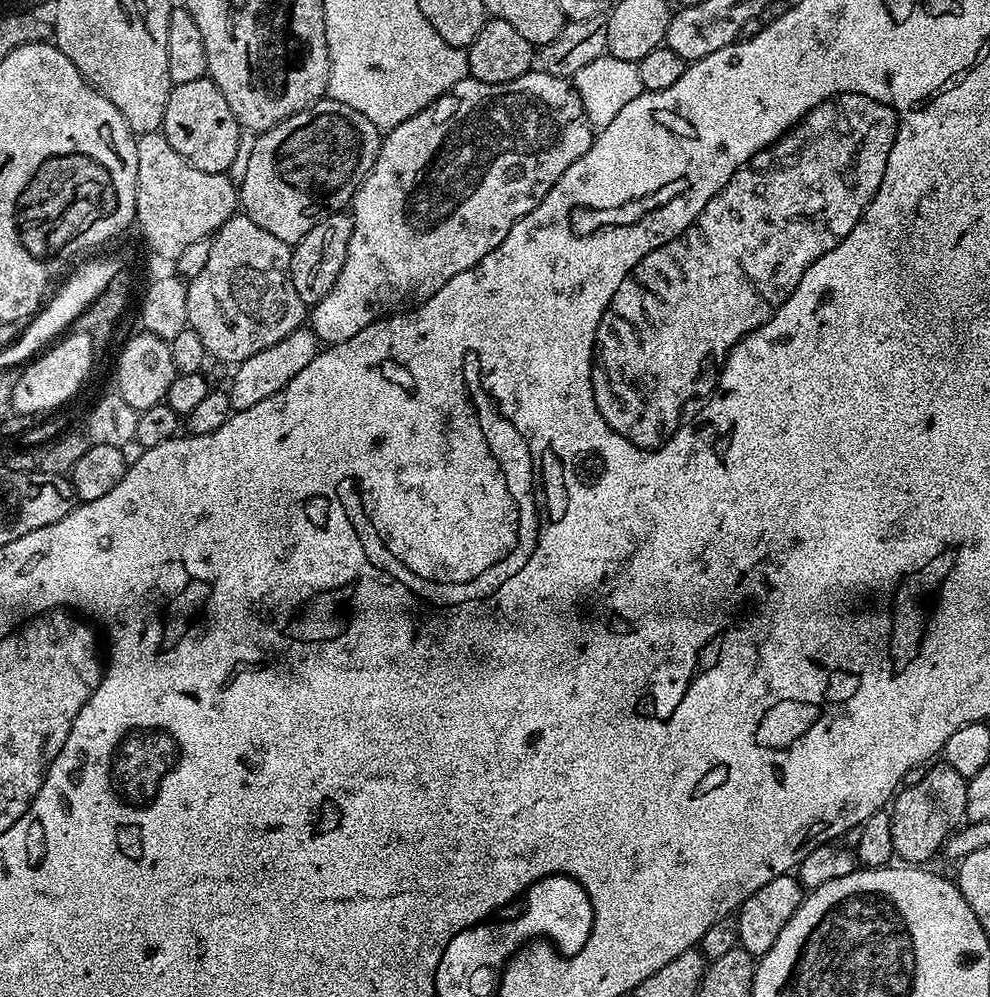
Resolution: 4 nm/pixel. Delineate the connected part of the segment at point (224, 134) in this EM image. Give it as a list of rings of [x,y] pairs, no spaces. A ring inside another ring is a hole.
[[[210,79],[182,82],[173,87],[170,98],[166,102],[164,115],[164,137],[198,170],[206,170],[210,174],[227,173],[228,167],[236,160],[240,148],[242,152],[242,129],[234,118],[234,110],[226,106],[226,98],[222,98],[222,90]]]

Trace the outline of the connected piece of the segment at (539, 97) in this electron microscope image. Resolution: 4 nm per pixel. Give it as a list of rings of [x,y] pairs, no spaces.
[[[529,70],[508,84],[459,80],[426,110],[406,118],[402,126],[381,139],[378,158],[350,205],[354,234],[350,234],[346,262],[330,294],[311,305],[312,331],[328,346],[346,342],[376,320],[411,309],[438,294],[454,274],[470,270],[497,248],[514,222],[530,214],[554,182],[586,154],[593,139],[594,129],[584,113],[582,98],[565,77]]]

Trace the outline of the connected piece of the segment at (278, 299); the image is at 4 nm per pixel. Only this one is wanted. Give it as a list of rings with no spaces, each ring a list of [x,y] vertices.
[[[234,214],[211,237],[210,258],[206,258],[206,266],[202,271],[187,281],[188,327],[195,330],[198,338],[202,338],[202,346],[206,346],[209,357],[214,361],[235,366],[246,358],[274,346],[286,334],[301,327],[306,320],[306,306],[302,298],[298,298],[298,290],[294,290],[294,282],[290,274],[292,248],[282,238],[274,238],[258,226],[250,217]]]

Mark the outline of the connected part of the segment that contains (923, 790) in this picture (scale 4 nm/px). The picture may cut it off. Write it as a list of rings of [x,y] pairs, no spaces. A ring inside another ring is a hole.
[[[936,763],[927,769],[929,772],[921,780],[901,787],[890,804],[892,851],[912,866],[923,865],[928,862],[924,860],[930,859],[936,851],[939,853],[949,833],[965,819],[968,780],[948,764]]]

